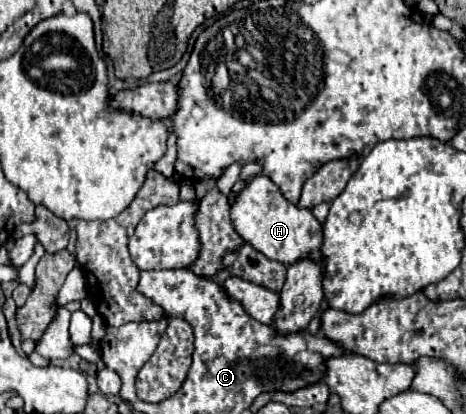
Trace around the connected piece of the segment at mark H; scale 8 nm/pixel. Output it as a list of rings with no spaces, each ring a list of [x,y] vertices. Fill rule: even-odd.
[[[258,173],[246,181],[246,187],[238,191],[236,199],[230,205],[230,219],[240,237],[272,261],[280,261],[284,265],[296,263],[306,257],[312,257],[318,263],[322,261],[320,223],[316,221],[310,209],[298,209],[296,205],[288,203],[280,189],[266,175]]]

